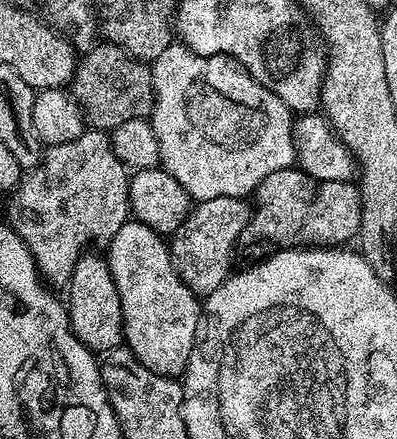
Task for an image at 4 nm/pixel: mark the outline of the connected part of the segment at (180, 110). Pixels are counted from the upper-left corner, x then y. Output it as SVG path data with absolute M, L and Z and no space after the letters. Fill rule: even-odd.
M173 43L170 47L166 47L166 51L162 51L162 55L158 55L156 61L151 62L150 68L154 95L150 120L154 127L154 139L158 139L159 168L164 169L174 179L178 179L178 183L182 183L182 187L193 202L218 199L219 197L247 198L249 195L255 194L256 188L262 183L262 179L266 179L266 175L274 175L274 171L290 169L296 165L296 148L292 138L294 124L292 110L286 107L286 103L282 103L282 99L278 99L278 95L274 95L274 91L257 83L232 57L226 55L203 57L187 49L183 43Z

